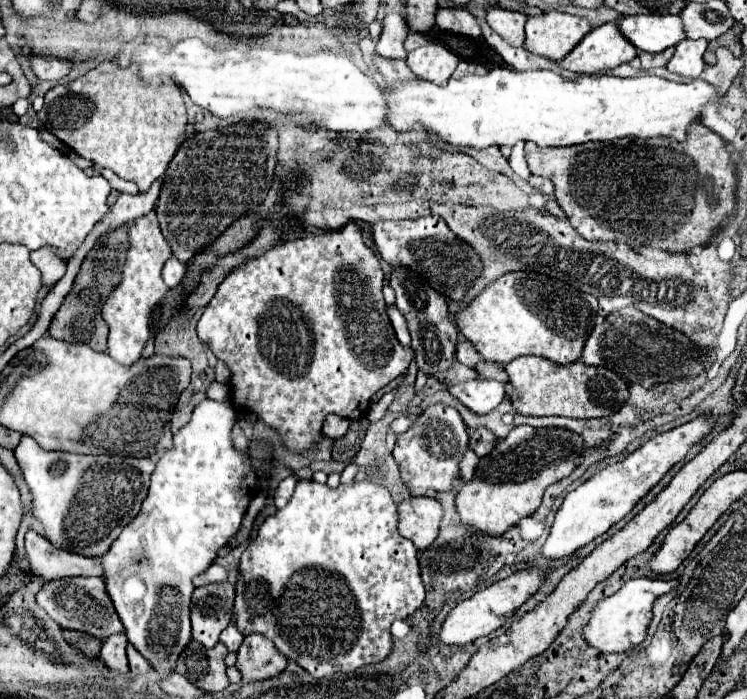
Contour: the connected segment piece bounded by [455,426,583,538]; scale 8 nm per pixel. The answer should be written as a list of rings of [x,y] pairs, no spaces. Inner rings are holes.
[[[517,426],[507,438],[479,460],[473,480],[465,482],[455,498],[461,526],[471,526],[487,536],[501,536],[517,520],[533,514],[547,486],[567,478],[575,470],[583,440],[565,428]]]

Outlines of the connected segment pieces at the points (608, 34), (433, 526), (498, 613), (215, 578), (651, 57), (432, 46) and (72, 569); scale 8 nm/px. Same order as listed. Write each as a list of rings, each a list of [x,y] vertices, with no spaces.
[[[617,22],[593,28],[569,54],[555,62],[559,68],[583,74],[605,74],[623,62],[631,62],[637,50],[619,34]]]
[[[409,496],[399,506],[399,534],[409,538],[419,550],[427,548],[439,532],[441,504],[429,496]]]
[[[529,568],[529,570],[523,570],[523,572],[517,572],[505,580],[499,580],[499,582],[493,582],[491,586],[483,588],[483,590],[477,590],[473,596],[457,602],[457,606],[453,606],[449,610],[449,614],[445,616],[443,624],[441,624],[441,630],[437,634],[437,640],[439,644],[445,644],[445,646],[465,646],[481,636],[487,636],[491,634],[493,630],[497,630],[501,624],[505,624],[505,620],[531,596],[539,590],[539,586],[543,584],[543,578],[545,578],[545,572],[543,570],[537,570],[537,568]]]
[[[213,564],[207,572],[203,572],[199,578],[195,578],[195,586],[207,586],[207,584],[217,584],[227,580],[227,570],[219,564]]]
[[[667,48],[663,52],[657,52],[657,54],[643,54],[639,52],[639,58],[641,58],[641,68],[643,70],[651,70],[651,68],[659,68],[659,66],[665,66],[673,56],[673,48]]]
[[[433,41],[409,52],[407,56],[407,66],[411,68],[411,72],[417,78],[429,80],[433,84],[447,82],[459,62],[460,57],[457,54],[447,46]]]
[[[33,530],[25,534],[25,554],[29,572],[45,582],[65,576],[103,576],[101,558],[79,558],[67,550],[55,550]]]

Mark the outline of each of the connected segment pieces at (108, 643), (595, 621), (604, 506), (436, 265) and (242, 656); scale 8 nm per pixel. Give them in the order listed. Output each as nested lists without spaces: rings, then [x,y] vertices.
[[[111,634],[111,636],[103,642],[99,658],[101,658],[111,670],[127,672],[127,670],[129,670],[129,664],[127,664],[125,646],[127,646],[127,636],[125,636],[125,634]]]
[[[637,578],[625,582],[615,594],[599,600],[583,626],[583,638],[589,646],[597,648],[601,654],[615,654],[625,652],[633,648],[635,644],[641,644],[647,636],[647,626],[651,620],[651,606],[653,600],[671,588],[677,586],[677,580],[663,582],[663,580],[651,580],[651,578]]]
[[[701,416],[683,426],[661,432],[645,440],[635,452],[631,452],[623,460],[609,464],[603,470],[597,470],[589,480],[571,490],[555,514],[551,532],[541,546],[541,556],[547,560],[563,560],[571,556],[577,548],[589,544],[593,538],[605,534],[615,522],[619,522],[625,514],[631,512],[631,508],[665,476],[665,472],[673,464],[685,458],[689,448],[711,430],[711,424],[711,420]]]
[[[425,216],[419,220],[379,220],[371,224],[371,234],[385,262],[393,266],[401,264],[425,274],[427,282],[445,298],[461,300],[471,282],[475,282],[475,274],[481,272],[479,256],[463,240],[455,238],[439,216]]]
[[[257,632],[245,636],[237,654],[237,668],[245,682],[271,678],[287,666],[287,658],[273,646],[273,642]]]

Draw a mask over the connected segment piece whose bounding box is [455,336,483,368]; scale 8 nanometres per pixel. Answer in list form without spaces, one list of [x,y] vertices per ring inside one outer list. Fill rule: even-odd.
[[[459,336],[459,344],[457,344],[455,358],[457,358],[461,364],[471,366],[471,368],[475,368],[475,364],[477,364],[479,360],[483,360],[483,358],[481,358],[481,354],[473,348],[473,344],[471,344],[471,342],[467,342],[467,338],[465,338],[465,336]]]

